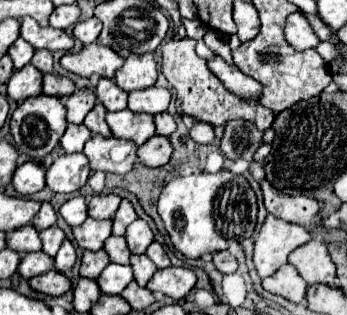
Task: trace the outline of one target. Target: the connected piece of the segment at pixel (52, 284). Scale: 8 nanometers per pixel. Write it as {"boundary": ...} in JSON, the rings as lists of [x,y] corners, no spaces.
{"boundary":[[[48,270],[46,274],[30,278],[30,286],[34,290],[50,294],[50,296],[62,296],[68,290],[72,290],[70,278],[66,278],[62,272],[54,272],[54,270]]]}

